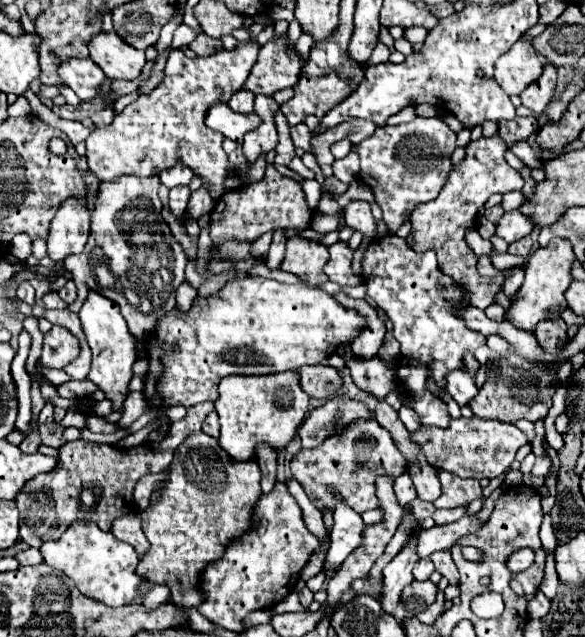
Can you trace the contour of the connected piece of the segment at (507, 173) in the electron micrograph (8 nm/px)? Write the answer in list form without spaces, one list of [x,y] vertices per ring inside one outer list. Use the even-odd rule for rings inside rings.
[[[499,135],[471,141],[465,147],[465,151],[467,151],[465,161],[449,173],[449,179],[445,181],[445,187],[439,191],[437,199],[429,203],[421,203],[419,207],[413,209],[411,233],[407,235],[407,241],[417,251],[433,249],[437,253],[441,271],[445,271],[445,275],[449,275],[453,281],[465,287],[465,297],[469,299],[469,305],[485,309],[493,303],[495,293],[503,287],[503,275],[491,279],[481,277],[475,269],[477,255],[467,247],[463,235],[467,227],[475,227],[477,211],[491,195],[505,193],[505,191],[519,191],[523,187],[523,179],[513,167],[507,165],[503,157],[507,151],[507,143]]]

